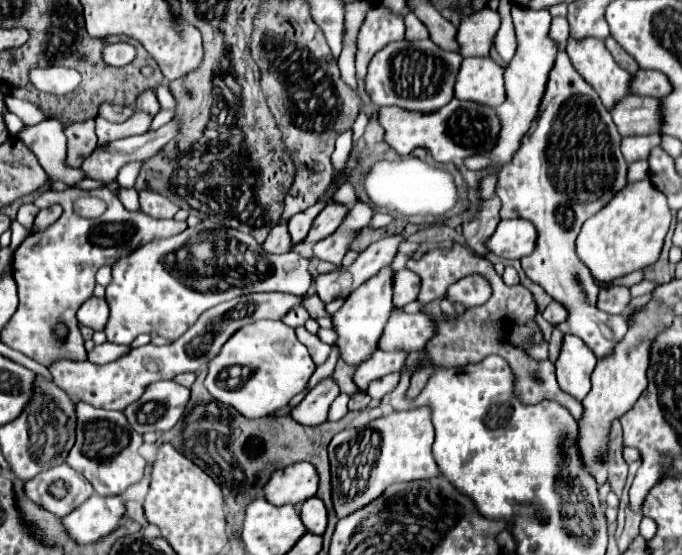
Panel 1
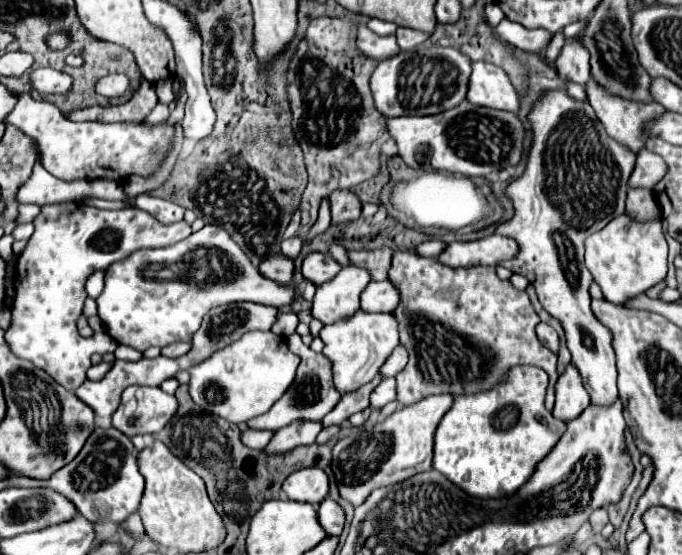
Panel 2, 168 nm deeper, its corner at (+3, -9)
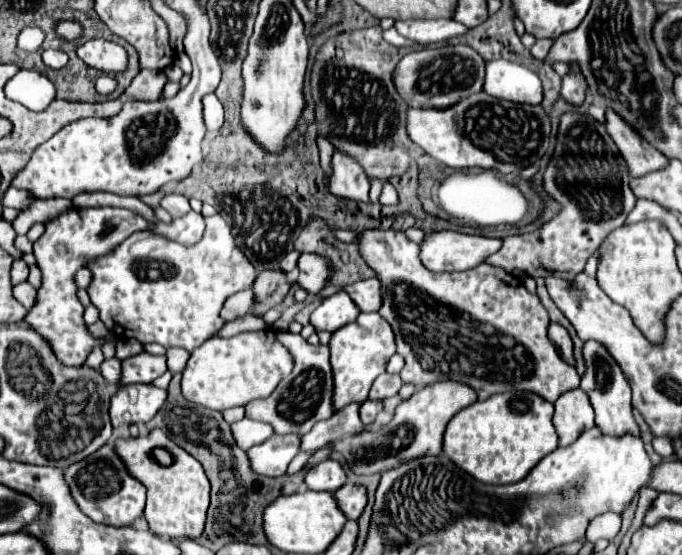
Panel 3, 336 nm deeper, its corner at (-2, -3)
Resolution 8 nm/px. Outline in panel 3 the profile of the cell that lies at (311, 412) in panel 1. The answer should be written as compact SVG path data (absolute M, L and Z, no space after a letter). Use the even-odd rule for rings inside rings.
M288 433L288 435L272 435L268 441L248 449L250 463L254 465L256 473L278 477L286 473L290 461L300 451L300 435Z

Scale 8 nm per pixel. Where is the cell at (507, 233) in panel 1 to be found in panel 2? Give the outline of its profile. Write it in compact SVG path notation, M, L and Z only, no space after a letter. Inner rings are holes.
M489 235L477 241L455 241L455 243L447 243L447 247L443 249L443 253L437 257L439 263L445 263L447 267L473 267L473 265L497 265L497 261L505 261L517 255L517 243L513 239L501 237L501 235Z

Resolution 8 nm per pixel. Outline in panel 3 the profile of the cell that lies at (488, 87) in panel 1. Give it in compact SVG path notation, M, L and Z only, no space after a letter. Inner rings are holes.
M492 59L486 63L484 91L492 97L514 101L514 103L534 103L542 101L542 85L534 71L524 65Z

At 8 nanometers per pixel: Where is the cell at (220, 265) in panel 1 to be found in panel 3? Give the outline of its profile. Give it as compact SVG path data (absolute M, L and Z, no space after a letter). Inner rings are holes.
M220 213L205 217L206 229L202 239L196 245L180 245L160 235L152 235L148 231L130 235L122 245L118 245L112 253L98 257L90 263L94 279L88 287L88 295L92 303L100 311L102 323L108 331L118 339L138 339L140 343L160 343L162 347L182 347L186 351L194 351L206 339L210 339L220 327L222 319L218 317L226 297L252 289L256 279L256 269L248 261L248 257L238 249L230 225L224 221Z

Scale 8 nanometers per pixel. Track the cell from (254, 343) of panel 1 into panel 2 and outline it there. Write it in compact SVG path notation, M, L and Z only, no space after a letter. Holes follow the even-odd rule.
M247 331L237 343L215 351L209 359L205 359L205 363L197 363L197 367L189 369L189 395L203 411L209 411L211 415L223 417L231 423L243 423L271 409L271 405L293 383L297 365L299 357L287 349L283 337L271 331ZM209 385L217 385L217 391L223 393L221 403L207 401L205 389L209 389Z

